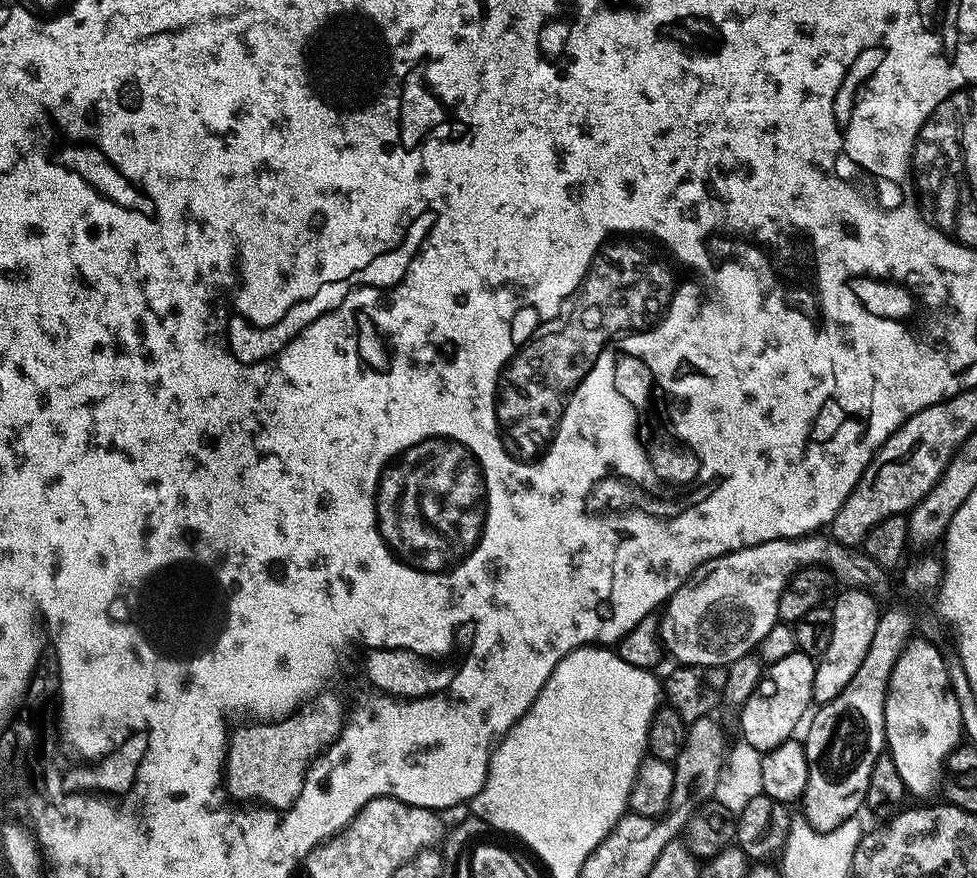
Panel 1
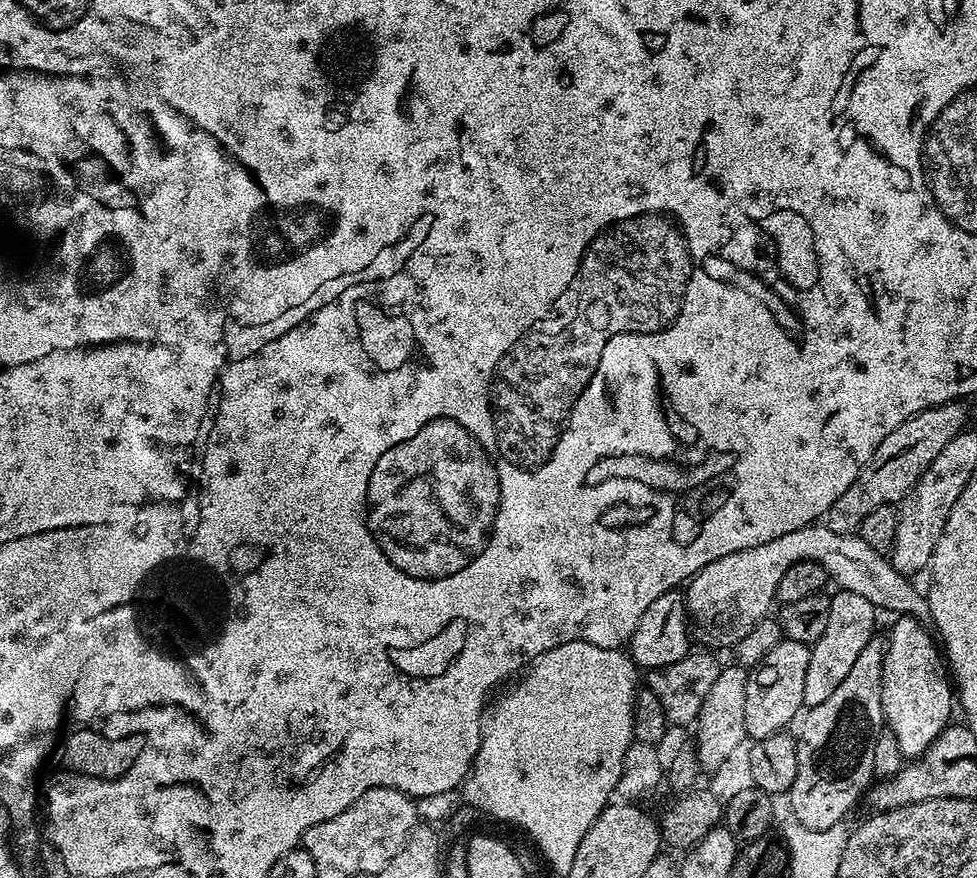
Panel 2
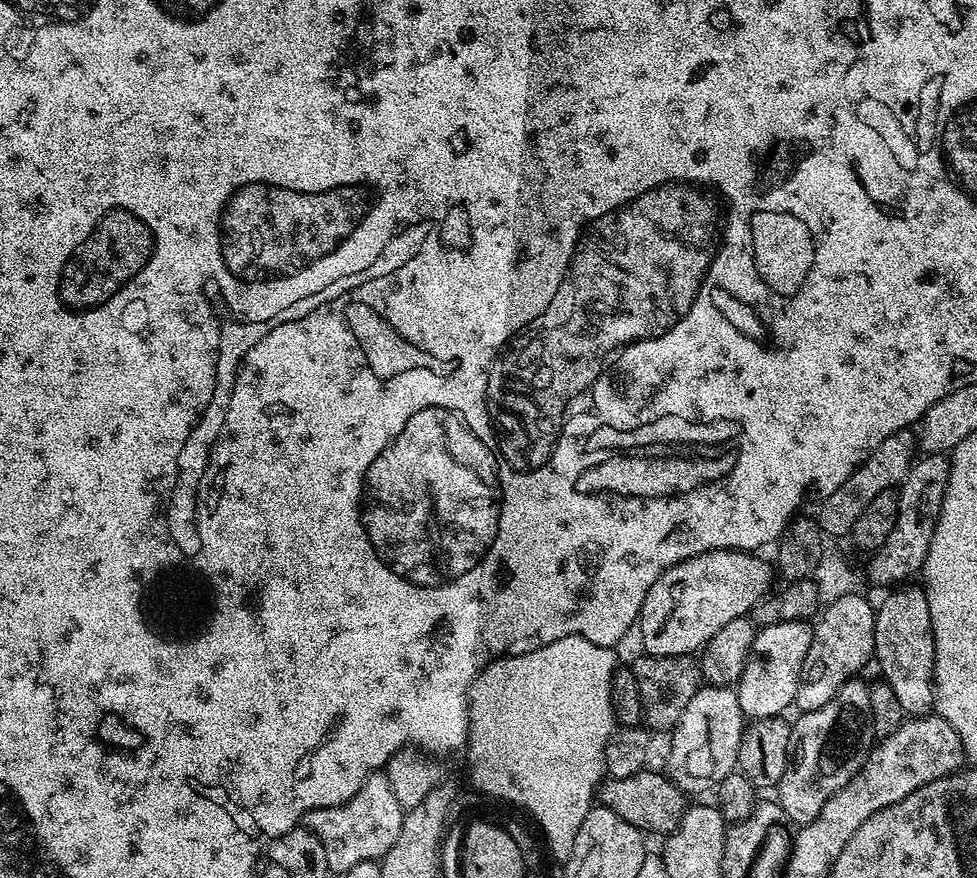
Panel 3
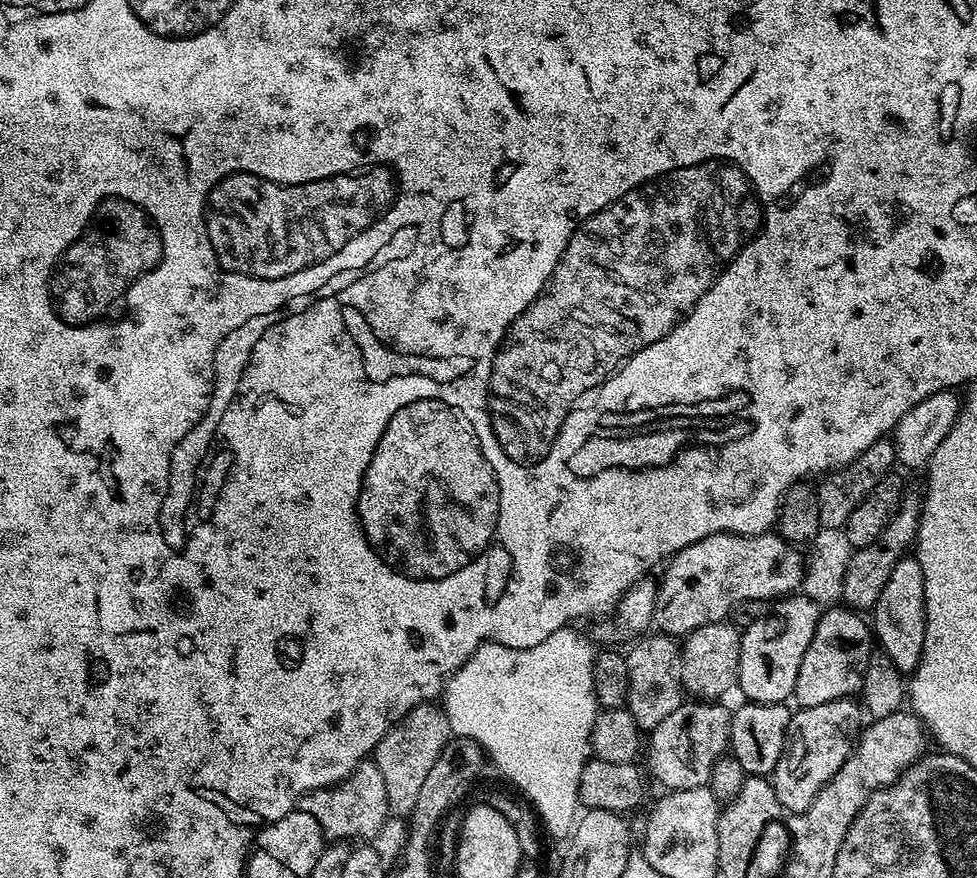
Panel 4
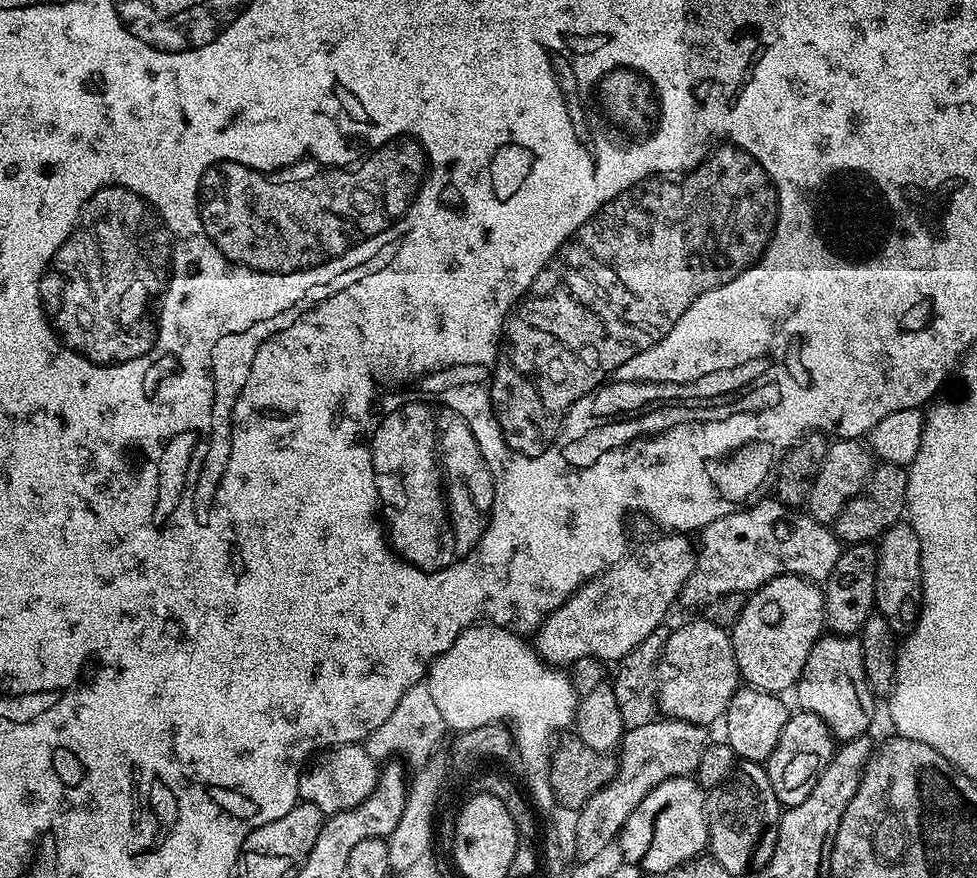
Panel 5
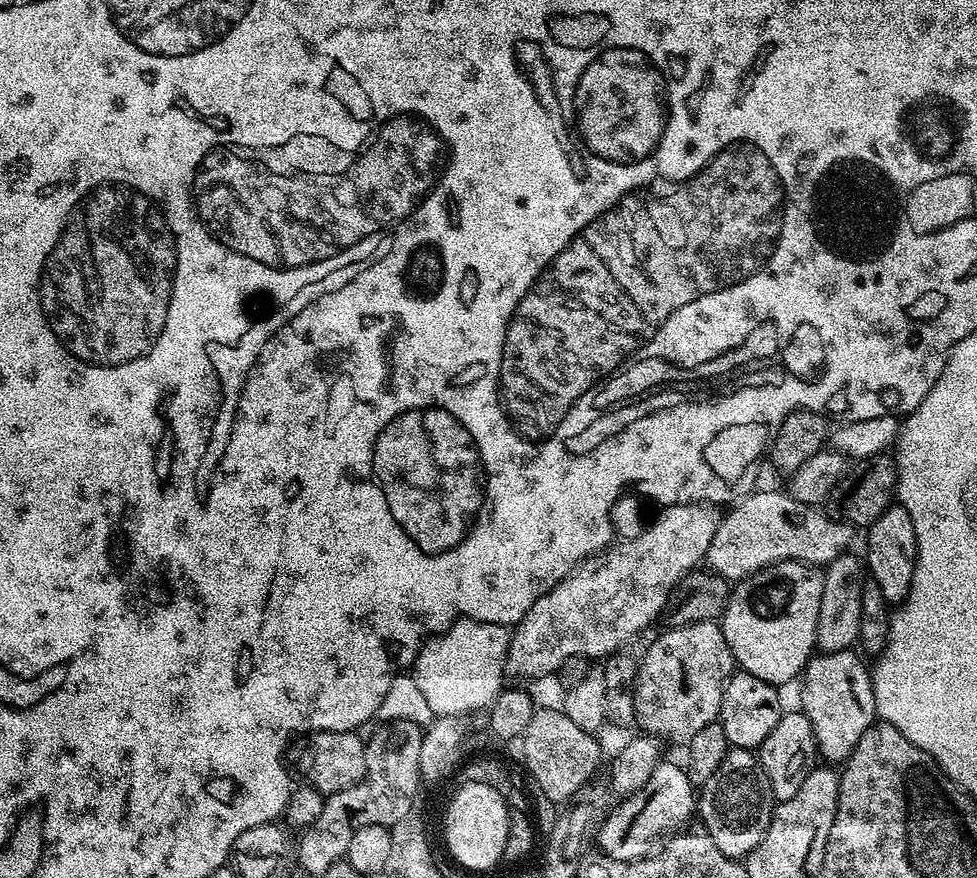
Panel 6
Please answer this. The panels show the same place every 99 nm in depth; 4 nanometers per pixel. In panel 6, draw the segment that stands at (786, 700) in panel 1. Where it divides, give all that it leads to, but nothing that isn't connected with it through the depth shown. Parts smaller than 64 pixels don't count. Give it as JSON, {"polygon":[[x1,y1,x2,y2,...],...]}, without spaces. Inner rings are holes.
{"polygon":[[778,560,761,567,759,572,735,581,722,615,724,637,732,651,733,661,743,671,762,678,762,682,783,686,799,677,817,651,818,606,822,602,824,577,819,567,800,560]]}

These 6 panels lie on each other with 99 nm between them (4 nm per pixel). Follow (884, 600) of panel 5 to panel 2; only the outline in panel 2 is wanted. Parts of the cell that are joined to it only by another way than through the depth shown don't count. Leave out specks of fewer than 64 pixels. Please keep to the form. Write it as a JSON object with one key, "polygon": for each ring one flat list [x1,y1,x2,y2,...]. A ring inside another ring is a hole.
{"polygon":[[897,615,892,621,882,662,882,710,887,731,898,738,901,753,918,758,953,719,954,684,933,633,910,615]]}

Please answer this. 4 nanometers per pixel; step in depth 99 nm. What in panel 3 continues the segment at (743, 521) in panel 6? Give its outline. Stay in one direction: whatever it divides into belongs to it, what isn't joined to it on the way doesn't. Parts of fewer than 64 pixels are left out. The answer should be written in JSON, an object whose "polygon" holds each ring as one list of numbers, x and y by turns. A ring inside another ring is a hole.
{"polygon":[[723,548,722,550,709,550,698,554,694,558,686,558,680,560,673,568,667,568,658,578,658,582,654,582,654,586,650,586,650,590,646,594,646,602,640,611,638,621,638,632,640,628,640,640,644,643,643,651,650,656,692,656,699,653,704,645,710,642,710,638,714,638,714,634,718,634,718,630,722,630,722,626,726,626,726,622,734,622,740,616,748,616,749,612,756,604,769,595,773,591,772,572,774,576,774,568,763,560,763,555,757,554,755,551,738,552,735,548]]}

